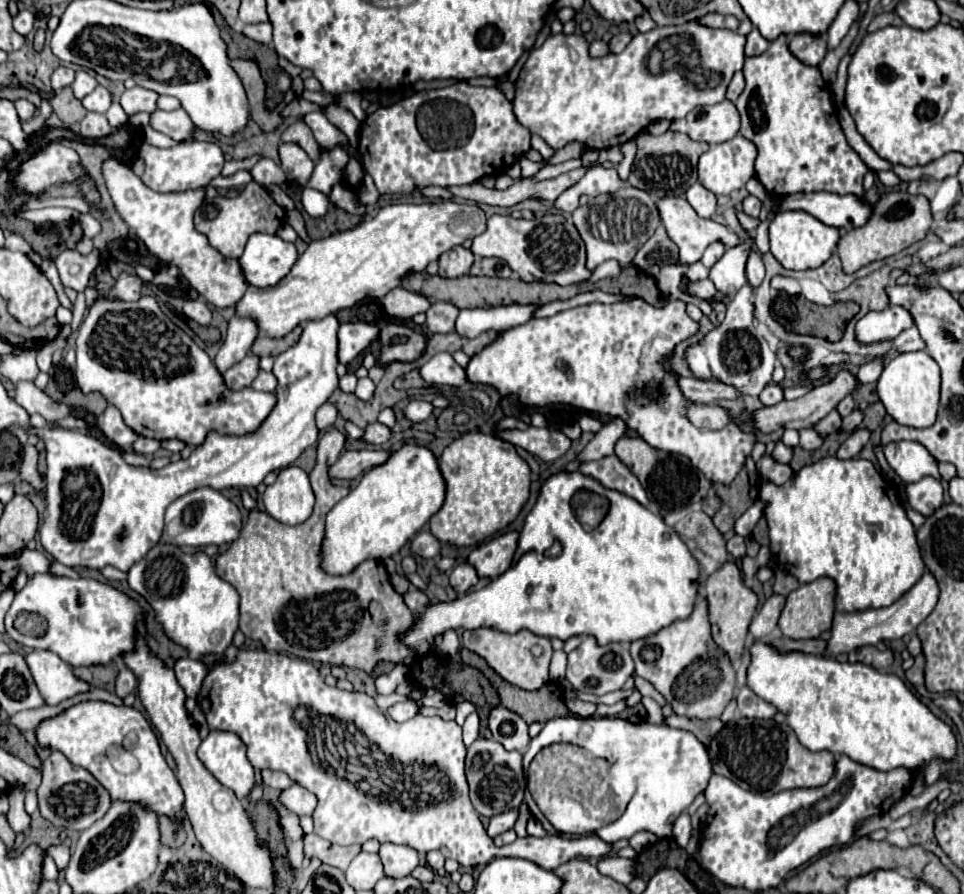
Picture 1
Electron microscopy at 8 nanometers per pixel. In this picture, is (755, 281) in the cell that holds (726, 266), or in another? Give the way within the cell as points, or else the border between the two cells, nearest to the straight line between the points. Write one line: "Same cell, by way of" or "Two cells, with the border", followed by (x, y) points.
Two cells, with the border (747, 285), (747, 259), (750, 255), (750, 250), (755, 249)

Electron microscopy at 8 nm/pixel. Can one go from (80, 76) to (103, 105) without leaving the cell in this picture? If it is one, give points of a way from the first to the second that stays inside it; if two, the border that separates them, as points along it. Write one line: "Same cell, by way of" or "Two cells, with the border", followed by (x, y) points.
Two cells, with the border (81, 100), (83, 100), (83, 97), (85, 97), (85, 95), (89, 95), (91, 91), (94, 91), (95, 87), (97, 87), (98, 84)

